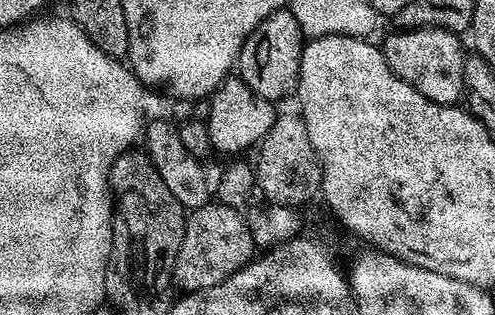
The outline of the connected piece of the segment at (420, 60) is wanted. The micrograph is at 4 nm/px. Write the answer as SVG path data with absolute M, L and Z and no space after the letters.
M410 28L397 30L394 33L394 36L387 37L385 44L383 43L387 66L391 66L395 75L403 78L403 82L407 82L415 90L419 90L419 94L423 94L423 98L440 104L456 105L462 99L465 90L463 70L467 52L466 49L461 49L462 37L456 32L448 32L442 28Z

